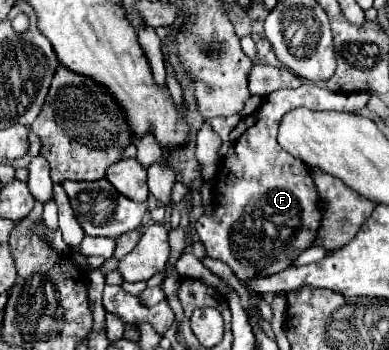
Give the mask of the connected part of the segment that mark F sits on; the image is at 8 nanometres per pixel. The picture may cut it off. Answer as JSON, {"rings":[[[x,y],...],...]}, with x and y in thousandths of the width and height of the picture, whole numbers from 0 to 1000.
{"rings":[[[779,237],[769,254],[722,254],[707,266],[692,266],[676,277],[671,306],[645,323],[640,334],[625,334],[614,357],[594,374],[594,414],[589,437],[568,466],[568,500],[578,511],[578,529],[568,529],[558,591],[548,614],[522,614],[501,654],[532,711],[532,729],[542,740],[563,740],[584,751],[609,797],[620,809],[635,809],[656,791],[692,791],[697,780],[717,780],[738,769],[774,717],[794,711],[810,689],[815,654],[825,643],[825,603],[820,603],[820,557],[810,540],[810,523],[799,511],[794,477],[743,443],[722,414],[712,409],[712,369],[728,340],[728,329],[758,306],[789,306],[805,317],[892,317],[918,323],[928,317],[949,289],[949,266],[851,266],[830,249],[815,249],[805,237]]]}

